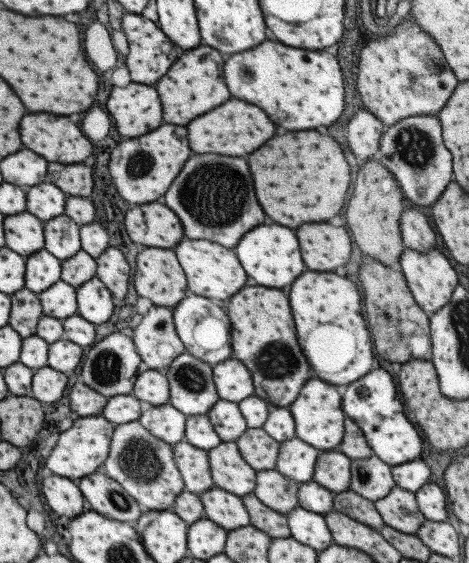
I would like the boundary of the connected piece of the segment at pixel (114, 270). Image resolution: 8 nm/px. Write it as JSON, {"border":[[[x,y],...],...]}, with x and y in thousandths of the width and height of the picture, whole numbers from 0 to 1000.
{"border":[[[228,437],[217,451],[203,458],[203,467],[203,494],[232,515],[239,528],[262,533],[277,483],[264,455],[247,440]]]}

